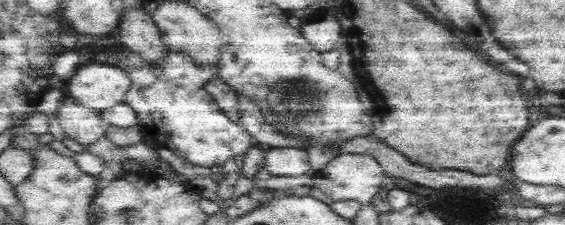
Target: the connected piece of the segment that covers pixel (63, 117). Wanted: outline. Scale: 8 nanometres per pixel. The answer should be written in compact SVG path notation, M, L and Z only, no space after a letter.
M66 95L60 102L55 117L67 137L86 147L106 137L106 125L100 113L82 107Z

